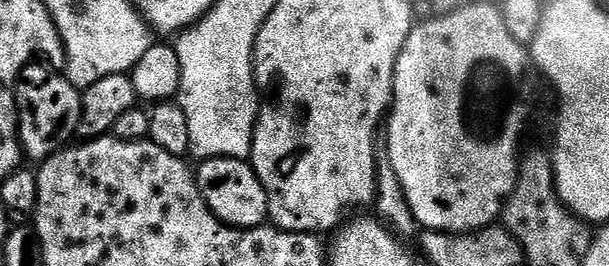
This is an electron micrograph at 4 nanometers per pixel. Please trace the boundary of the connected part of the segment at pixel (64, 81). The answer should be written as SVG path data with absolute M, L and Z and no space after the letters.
M33 62L20 73L16 89L16 118L20 122L20 146L25 157L35 162L43 162L55 152L69 143L71 136L77 135L76 127L80 121L81 89L76 88L68 80L67 75L58 73L40 62Z

